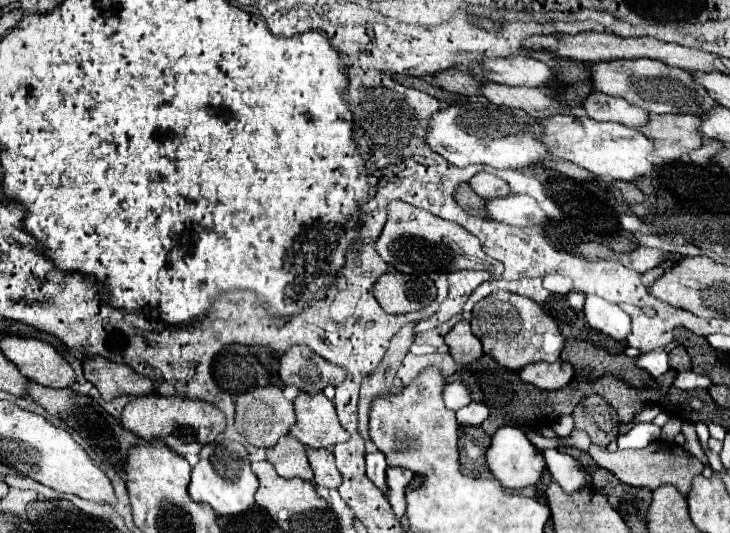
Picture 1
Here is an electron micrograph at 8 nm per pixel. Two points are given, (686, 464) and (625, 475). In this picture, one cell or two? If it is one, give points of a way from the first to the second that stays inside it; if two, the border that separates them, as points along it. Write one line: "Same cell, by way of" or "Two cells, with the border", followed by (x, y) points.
Same cell, by way of (654, 461)

